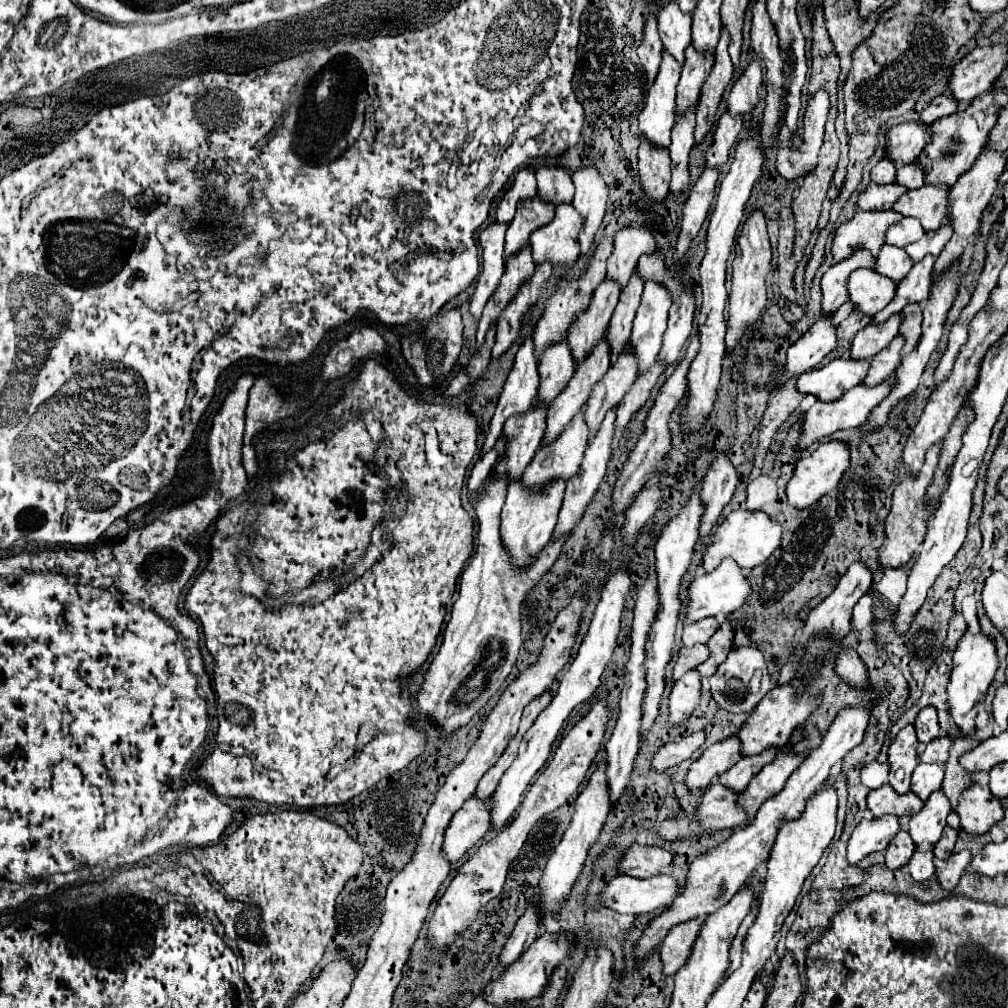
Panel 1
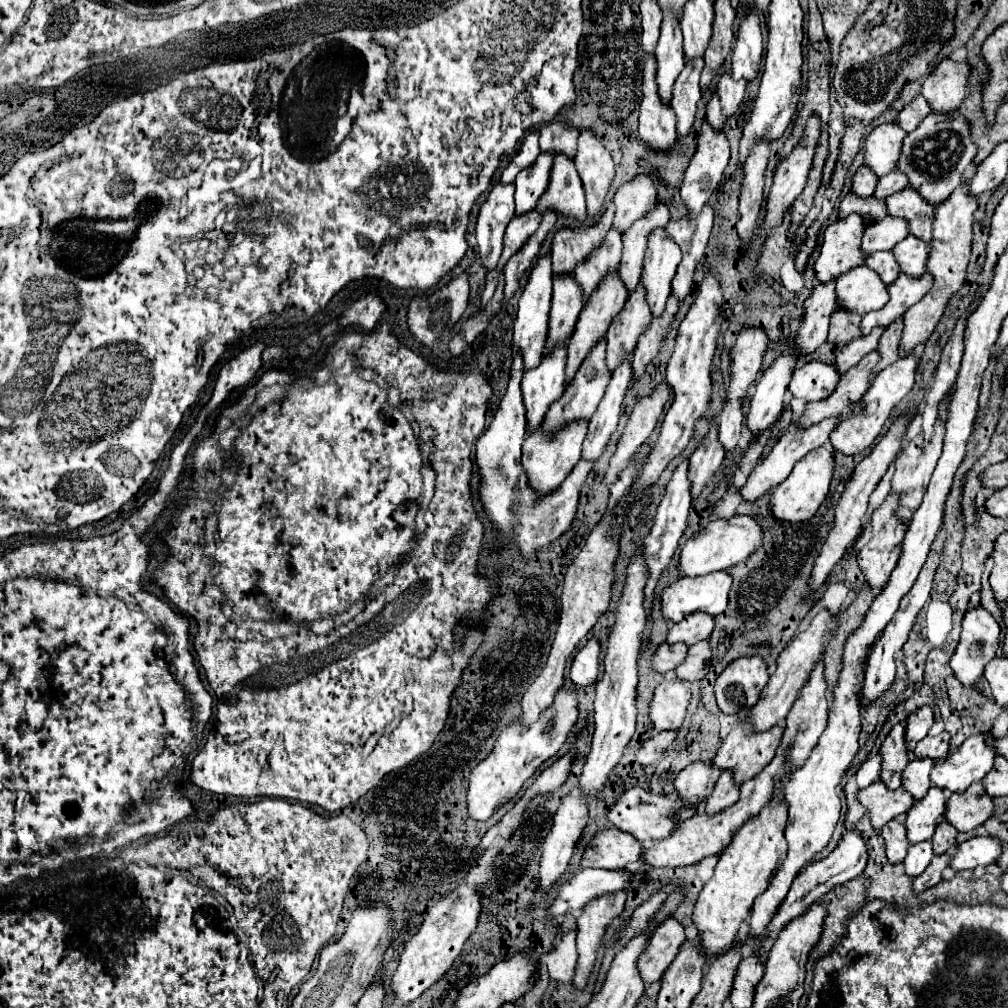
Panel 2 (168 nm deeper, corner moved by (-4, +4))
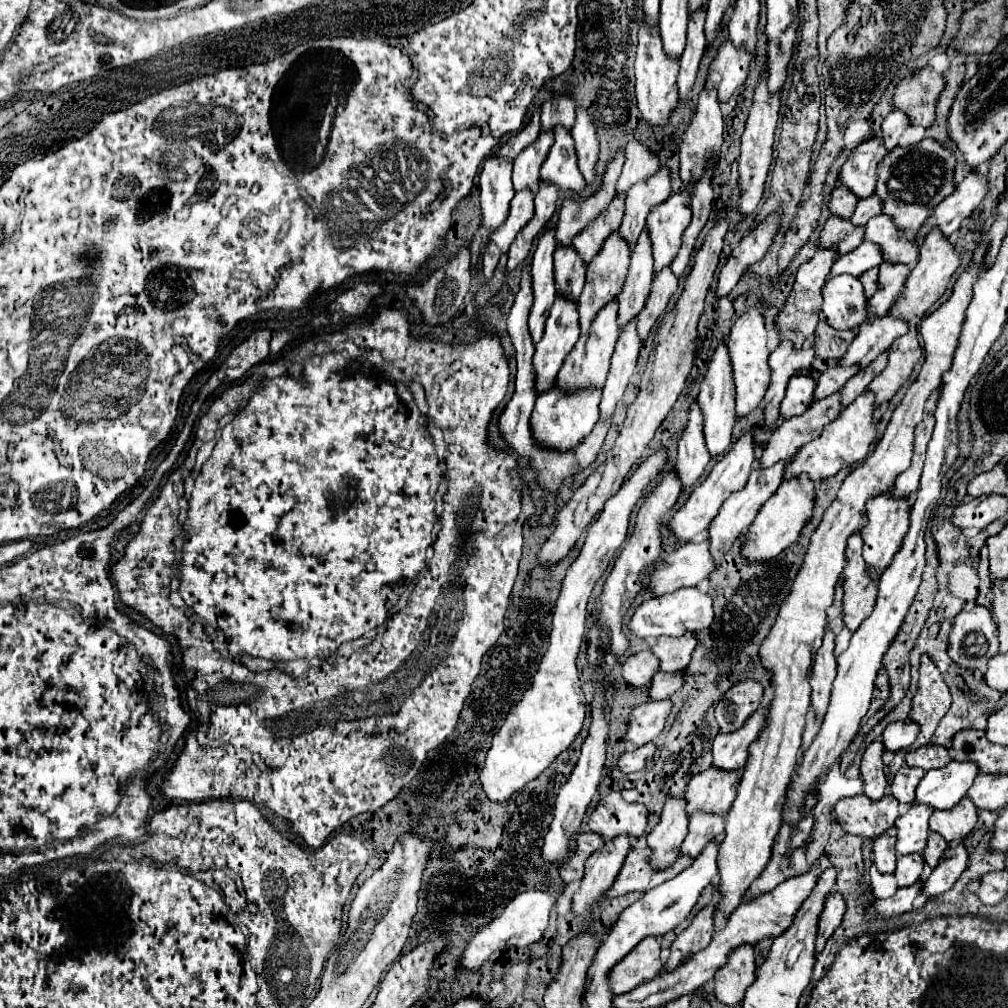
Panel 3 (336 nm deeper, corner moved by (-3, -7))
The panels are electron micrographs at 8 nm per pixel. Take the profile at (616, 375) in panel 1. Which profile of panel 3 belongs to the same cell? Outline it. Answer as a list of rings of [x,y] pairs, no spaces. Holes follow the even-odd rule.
[[[643,231],[643,233],[639,235],[637,247],[635,247],[633,253],[631,253],[631,265],[629,265],[627,281],[625,281],[625,285],[623,285],[623,291],[621,291],[619,297],[617,297],[617,303],[619,303],[619,327],[621,327],[621,331],[623,331],[623,327],[625,327],[631,319],[637,319],[639,311],[643,311],[643,307],[645,307],[645,303],[647,303],[647,295],[651,293],[651,279],[653,279],[651,241],[649,241],[647,231]]]

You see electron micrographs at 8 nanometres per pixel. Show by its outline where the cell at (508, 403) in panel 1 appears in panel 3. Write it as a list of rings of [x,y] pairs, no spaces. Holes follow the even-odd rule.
[[[547,231],[539,237],[533,263],[531,263],[531,285],[533,285],[533,305],[529,311],[529,333],[533,343],[539,343],[543,337],[543,327],[547,321],[547,311],[555,301],[555,283],[553,283],[553,251],[555,251],[555,233]]]

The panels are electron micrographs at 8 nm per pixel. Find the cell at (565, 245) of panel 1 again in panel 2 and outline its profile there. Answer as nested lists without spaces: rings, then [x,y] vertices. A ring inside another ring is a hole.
[[[564,154],[554,156],[548,188],[540,196],[536,208],[540,214],[544,214],[542,208],[556,208],[556,212],[570,216],[578,222],[584,222],[586,218],[584,188],[582,188],[582,180],[574,168],[572,158]]]

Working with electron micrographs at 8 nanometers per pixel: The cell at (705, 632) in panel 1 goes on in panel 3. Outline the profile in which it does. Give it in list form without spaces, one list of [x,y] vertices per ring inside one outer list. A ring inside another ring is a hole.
[[[685,631],[679,637],[659,637],[651,651],[659,657],[661,671],[681,671],[689,665],[695,647],[697,647],[695,633]]]

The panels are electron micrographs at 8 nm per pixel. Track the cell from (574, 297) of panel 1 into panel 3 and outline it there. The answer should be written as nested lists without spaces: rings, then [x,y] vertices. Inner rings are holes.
[[[617,153],[605,171],[603,187],[597,195],[589,197],[587,201],[567,199],[563,203],[559,213],[559,223],[555,229],[555,239],[559,245],[569,247],[571,239],[575,239],[575,235],[579,235],[579,231],[583,231],[583,227],[587,227],[591,219],[597,219],[599,215],[603,215],[603,211],[607,211],[611,199],[615,197],[615,185],[617,185],[623,161],[625,161],[623,153]]]

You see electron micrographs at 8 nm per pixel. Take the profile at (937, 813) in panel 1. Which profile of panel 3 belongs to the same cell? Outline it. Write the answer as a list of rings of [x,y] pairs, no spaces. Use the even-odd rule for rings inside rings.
[[[911,805],[911,809],[895,821],[897,827],[897,853],[911,855],[923,851],[929,837],[929,817],[933,809],[927,805]]]

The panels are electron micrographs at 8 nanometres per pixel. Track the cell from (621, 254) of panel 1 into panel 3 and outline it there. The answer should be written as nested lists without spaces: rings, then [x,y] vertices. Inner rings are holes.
[[[629,141],[625,149],[623,173],[617,181],[617,191],[623,191],[625,195],[631,183],[639,183],[647,179],[647,175],[655,175],[655,171],[659,171],[659,159],[649,153],[639,141]]]

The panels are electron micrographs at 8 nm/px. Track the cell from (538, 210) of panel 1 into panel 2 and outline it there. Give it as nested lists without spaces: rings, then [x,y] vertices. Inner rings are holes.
[[[540,152],[536,162],[524,170],[518,172],[514,184],[516,184],[516,214],[520,212],[530,212],[536,208],[538,198],[542,196],[544,188],[548,186],[548,176],[552,168],[554,154],[552,152]]]

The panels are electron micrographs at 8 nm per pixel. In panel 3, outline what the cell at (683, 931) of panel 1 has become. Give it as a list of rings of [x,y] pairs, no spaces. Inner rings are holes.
[[[657,937],[643,939],[625,959],[621,959],[611,971],[609,983],[615,995],[623,995],[639,983],[647,983],[647,979],[655,979],[655,975],[663,969],[661,963],[661,945]]]

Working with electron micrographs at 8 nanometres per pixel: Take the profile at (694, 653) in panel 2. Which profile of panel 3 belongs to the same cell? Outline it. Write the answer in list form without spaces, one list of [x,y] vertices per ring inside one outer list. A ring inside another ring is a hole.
[[[659,671],[659,675],[653,677],[647,693],[651,699],[669,699],[673,693],[677,693],[679,687],[683,687],[683,683],[685,683],[685,671],[677,673]]]

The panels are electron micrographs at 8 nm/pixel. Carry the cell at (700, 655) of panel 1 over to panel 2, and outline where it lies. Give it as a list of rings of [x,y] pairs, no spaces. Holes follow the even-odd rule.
[[[660,644],[652,656],[652,668],[660,674],[670,674],[672,668],[676,668],[676,664],[680,664],[680,660],[684,660],[688,652],[688,646],[684,644]]]

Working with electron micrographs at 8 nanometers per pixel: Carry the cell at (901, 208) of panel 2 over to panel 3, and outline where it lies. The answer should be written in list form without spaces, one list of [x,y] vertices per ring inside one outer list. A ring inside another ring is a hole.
[[[877,215],[865,227],[865,241],[879,243],[883,247],[885,261],[915,267],[921,247],[921,243],[915,243],[915,231],[899,231],[887,215]]]

